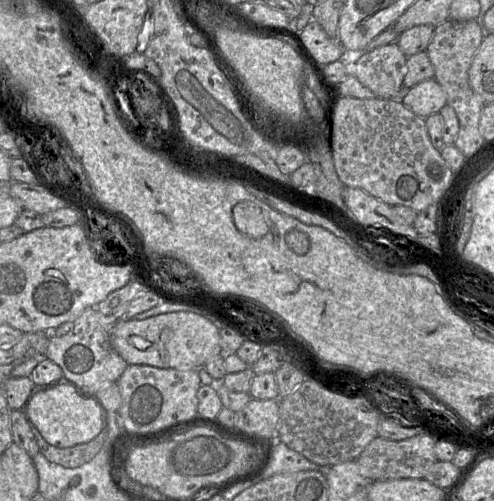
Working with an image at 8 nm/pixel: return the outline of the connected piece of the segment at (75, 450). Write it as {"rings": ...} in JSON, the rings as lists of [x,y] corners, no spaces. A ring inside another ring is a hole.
{"rings":[[[106,414],[105,419],[103,419],[103,428],[101,432],[94,439],[90,442],[67,448],[58,448],[50,445],[32,422],[30,422],[29,425],[37,440],[40,452],[50,462],[54,462],[65,468],[77,468],[90,462],[102,448],[108,435],[107,417],[108,414]]]}

